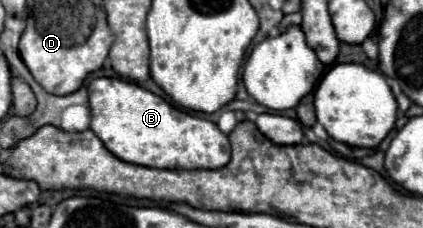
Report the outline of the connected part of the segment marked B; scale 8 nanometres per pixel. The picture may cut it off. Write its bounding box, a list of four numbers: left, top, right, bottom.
[88,77,230,169]

